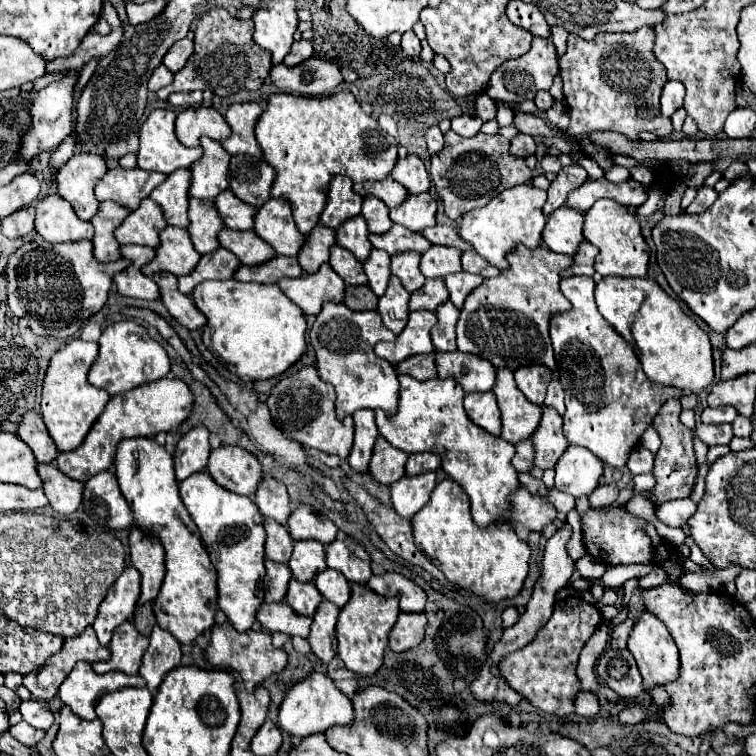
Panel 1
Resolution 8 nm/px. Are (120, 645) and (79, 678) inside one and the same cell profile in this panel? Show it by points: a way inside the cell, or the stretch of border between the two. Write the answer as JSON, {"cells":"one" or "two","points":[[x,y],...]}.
{"cells":"two","points":[[92,663],[93,670],[97,674],[106,674],[107,672],[119,671],[123,672],[123,674],[129,674],[129,676],[139,675]]}

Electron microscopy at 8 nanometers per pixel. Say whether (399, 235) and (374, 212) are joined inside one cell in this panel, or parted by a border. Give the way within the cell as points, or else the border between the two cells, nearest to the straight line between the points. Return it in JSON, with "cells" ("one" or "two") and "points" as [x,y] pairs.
{"cells":"two","points":[[370,233],[387,233],[394,223]]}

